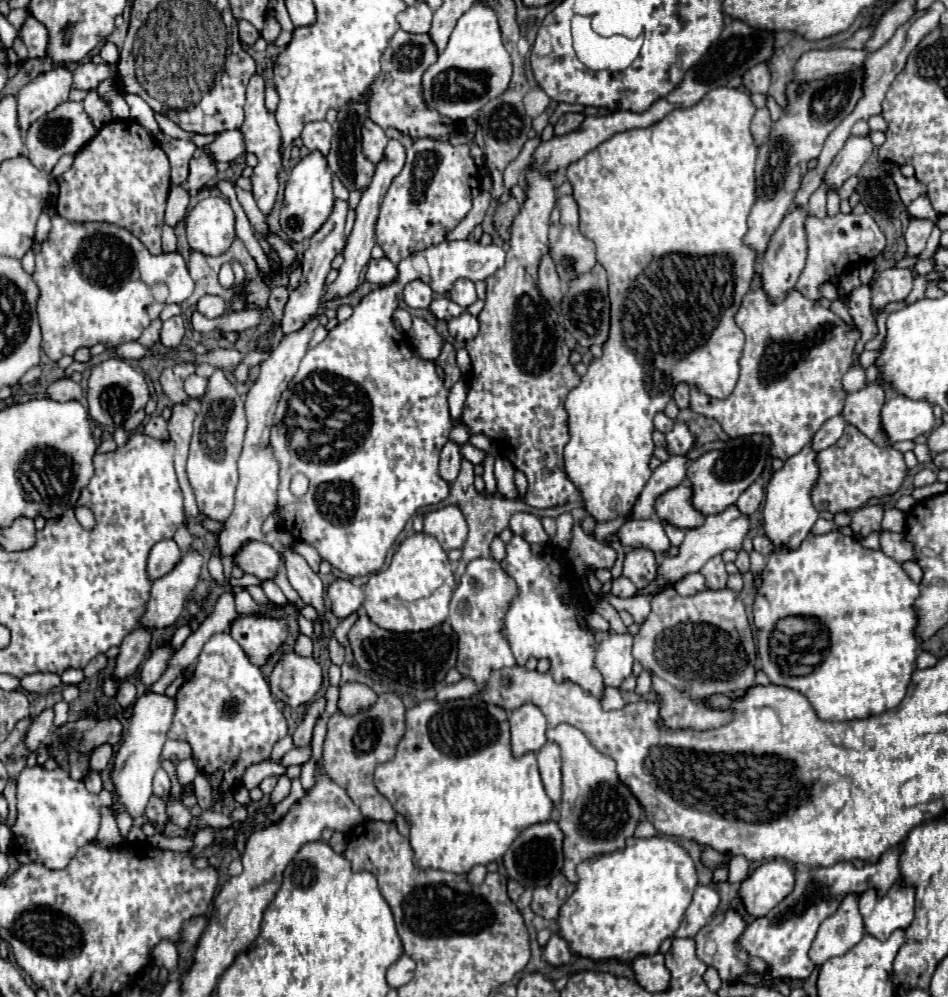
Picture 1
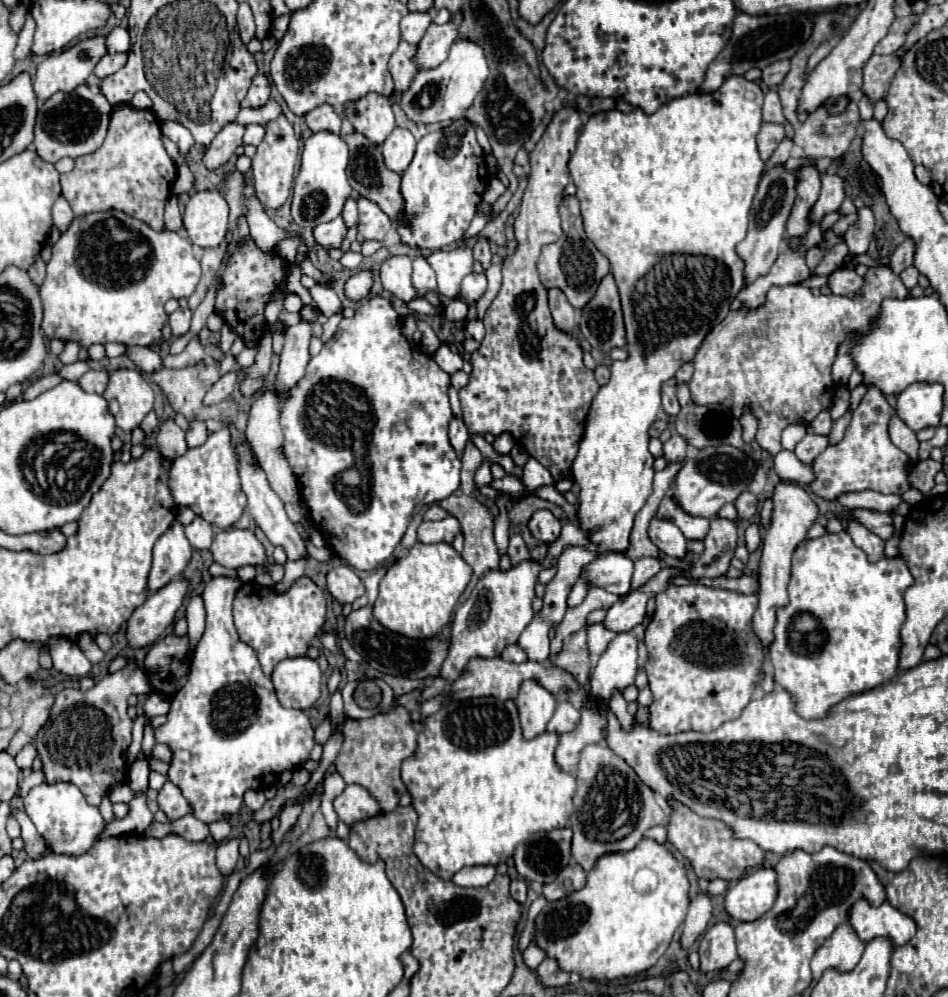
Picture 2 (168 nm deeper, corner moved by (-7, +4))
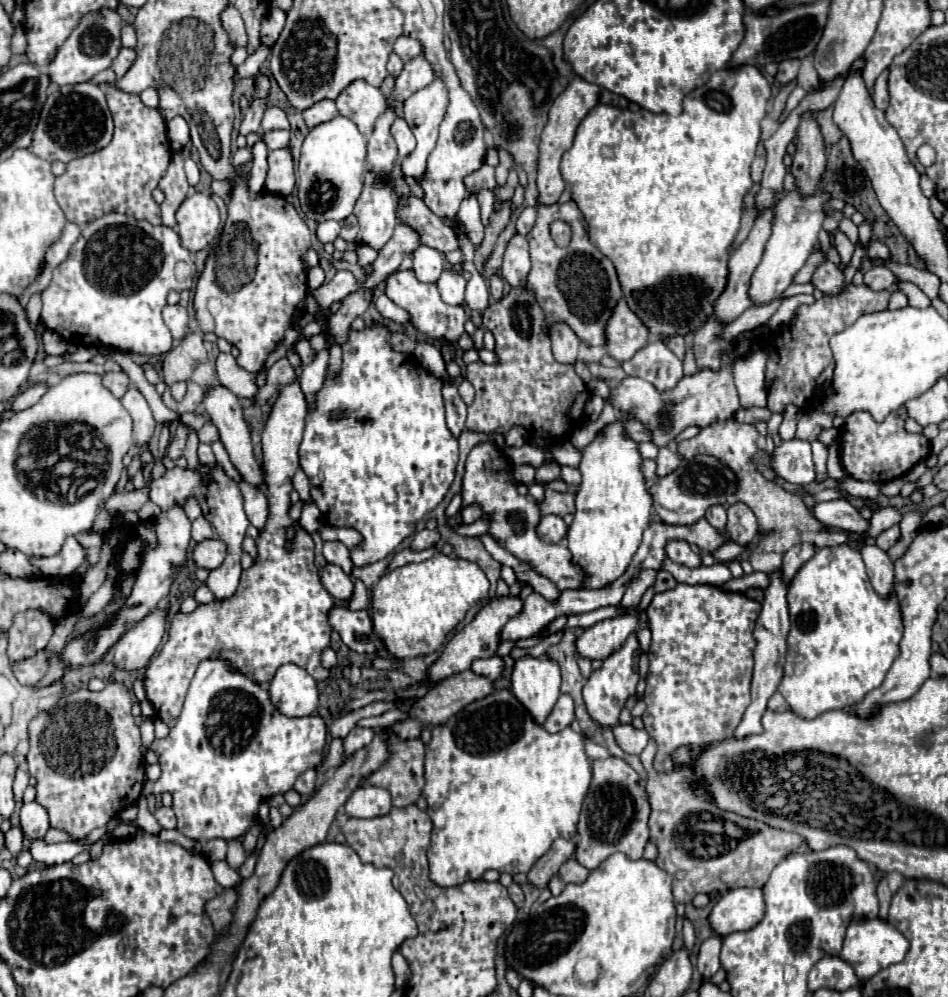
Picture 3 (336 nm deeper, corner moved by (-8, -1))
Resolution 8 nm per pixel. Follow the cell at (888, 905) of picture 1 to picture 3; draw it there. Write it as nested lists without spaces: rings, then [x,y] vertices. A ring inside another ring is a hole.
[[[862,919],[862,921],[852,921],[848,925],[840,957],[852,965],[858,979],[866,981],[872,975],[876,975],[880,969],[886,969],[892,963],[900,963],[908,947],[910,947],[908,939],[892,923],[884,919]]]

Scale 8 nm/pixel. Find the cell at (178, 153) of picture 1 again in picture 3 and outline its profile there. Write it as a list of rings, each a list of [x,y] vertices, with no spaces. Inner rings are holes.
[[[174,117],[166,125],[168,129],[168,139],[174,151],[180,151],[184,145],[190,143],[190,133],[188,133],[188,123],[182,117]]]

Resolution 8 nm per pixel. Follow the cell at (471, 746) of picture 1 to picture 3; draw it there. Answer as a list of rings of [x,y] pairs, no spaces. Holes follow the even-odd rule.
[[[496,691],[484,699],[478,699],[470,705],[466,705],[458,715],[454,715],[452,719],[448,719],[442,725],[436,725],[432,729],[432,739],[426,745],[426,759],[424,759],[424,779],[426,785],[422,789],[422,797],[428,803],[428,817],[432,819],[432,841],[428,847],[428,863],[430,863],[430,879],[440,885],[440,887],[456,887],[462,885],[466,881],[474,881],[480,879],[488,869],[496,869],[498,873],[526,873],[532,863],[536,861],[536,857],[544,855],[550,845],[554,843],[554,839],[564,837],[564,839],[572,839],[576,835],[576,821],[578,821],[578,813],[582,809],[582,801],[584,801],[584,793],[588,791],[590,779],[592,779],[592,769],[590,769],[590,761],[584,753],[584,735],[576,733],[574,729],[566,727],[560,733],[548,733],[544,727],[540,727],[530,713],[516,701],[516,697],[508,691]]]

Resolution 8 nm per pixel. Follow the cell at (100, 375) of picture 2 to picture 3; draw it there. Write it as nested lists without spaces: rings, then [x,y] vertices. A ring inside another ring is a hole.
[[[120,371],[120,373],[104,373],[102,375],[102,385],[118,399],[126,393],[128,383],[130,383],[130,379],[128,379],[128,375],[124,371]]]

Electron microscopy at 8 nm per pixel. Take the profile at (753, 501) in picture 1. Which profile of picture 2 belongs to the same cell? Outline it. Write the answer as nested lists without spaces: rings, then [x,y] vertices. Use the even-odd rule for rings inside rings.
[[[743,492],[735,500],[735,508],[737,508],[737,522],[749,520],[757,514],[757,498],[751,492]]]

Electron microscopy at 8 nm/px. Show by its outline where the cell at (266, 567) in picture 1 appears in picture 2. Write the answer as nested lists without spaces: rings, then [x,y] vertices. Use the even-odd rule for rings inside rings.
[[[223,530],[213,538],[211,544],[213,560],[225,568],[239,568],[239,566],[257,566],[265,564],[267,556],[261,542],[255,538],[251,530]]]

